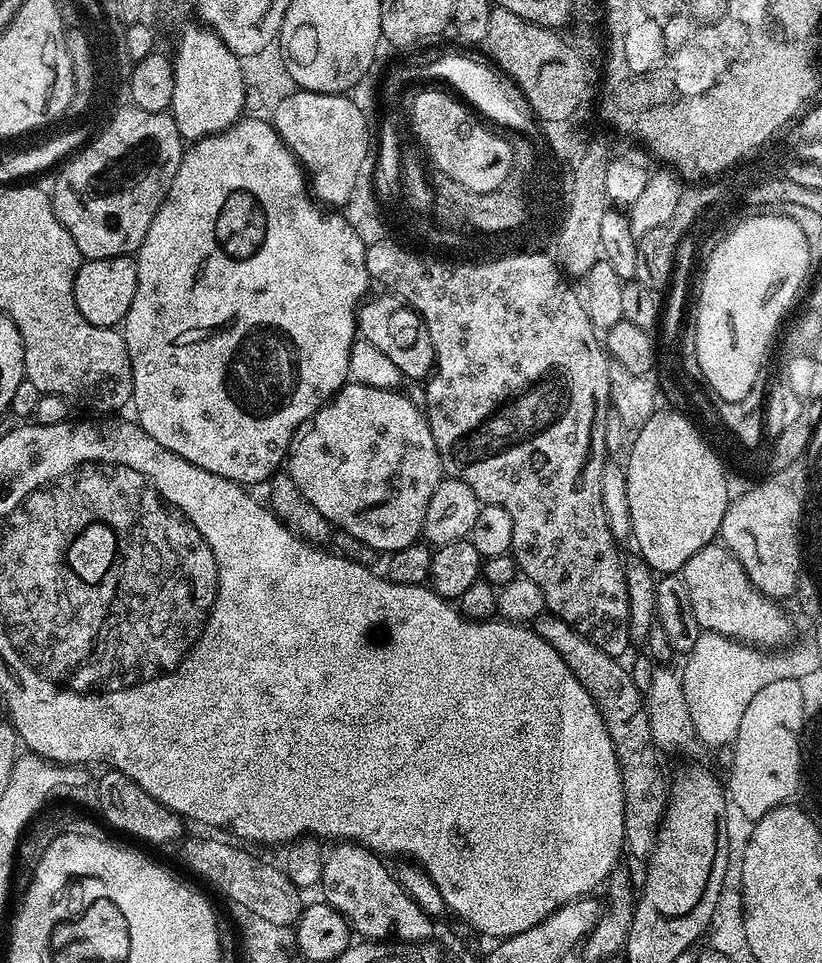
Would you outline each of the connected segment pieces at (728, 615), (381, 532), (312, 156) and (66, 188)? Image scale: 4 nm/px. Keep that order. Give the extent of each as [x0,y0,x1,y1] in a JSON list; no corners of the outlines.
[[682,542,791,650],[286,382,442,554],[270,90,370,206],[50,106,186,260]]

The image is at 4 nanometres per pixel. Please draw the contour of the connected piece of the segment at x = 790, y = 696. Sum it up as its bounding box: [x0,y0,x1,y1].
[726,680,801,821]

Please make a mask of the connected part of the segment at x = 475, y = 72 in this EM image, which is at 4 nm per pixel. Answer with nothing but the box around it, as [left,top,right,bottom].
[383,54,535,133]

